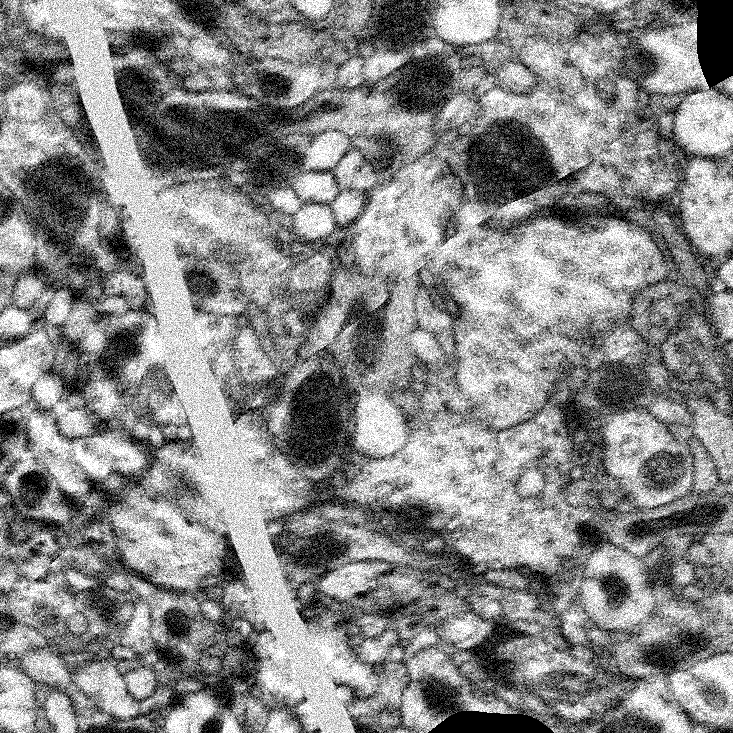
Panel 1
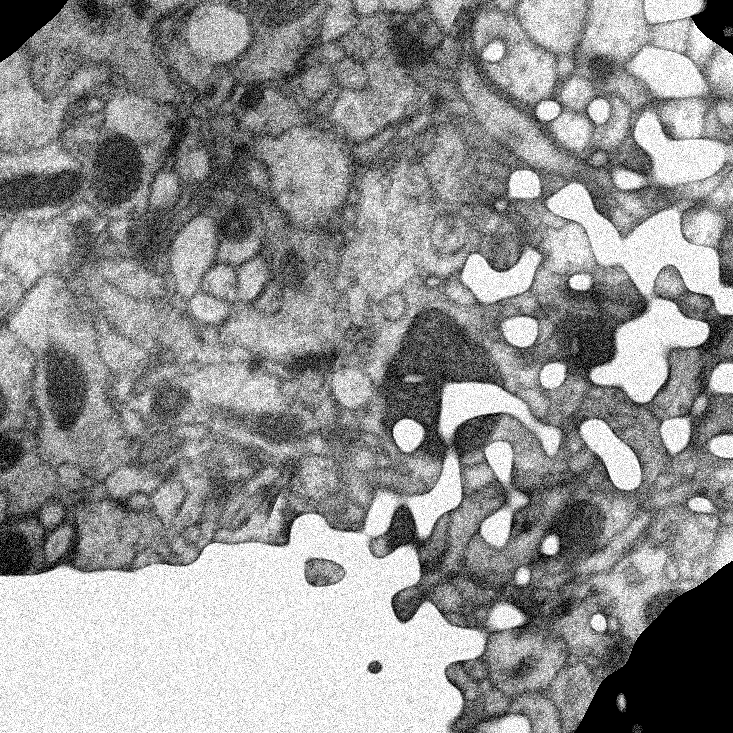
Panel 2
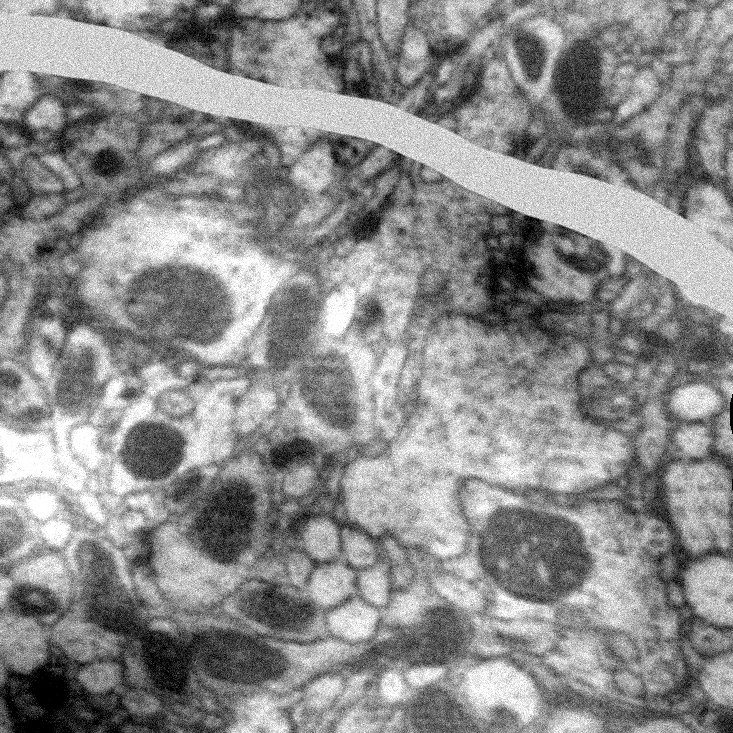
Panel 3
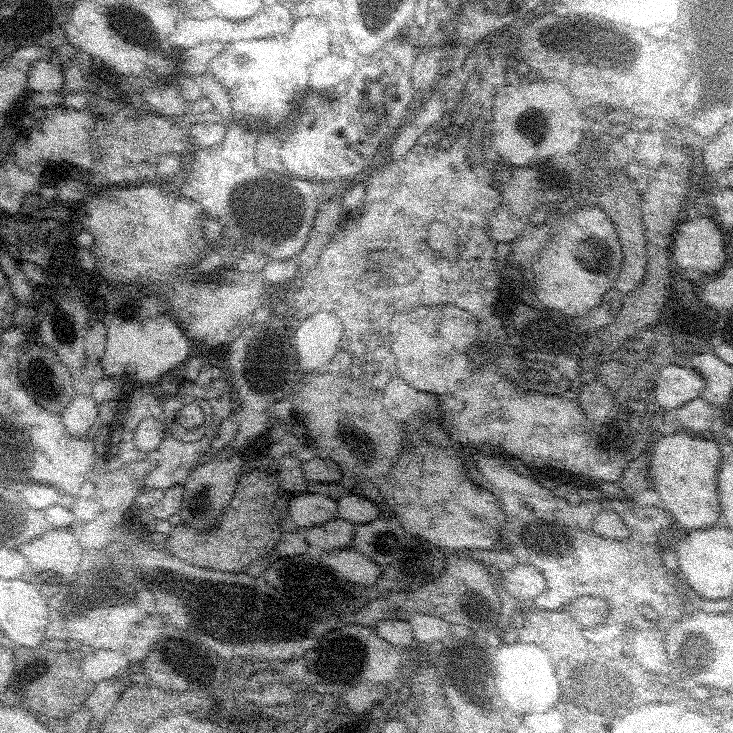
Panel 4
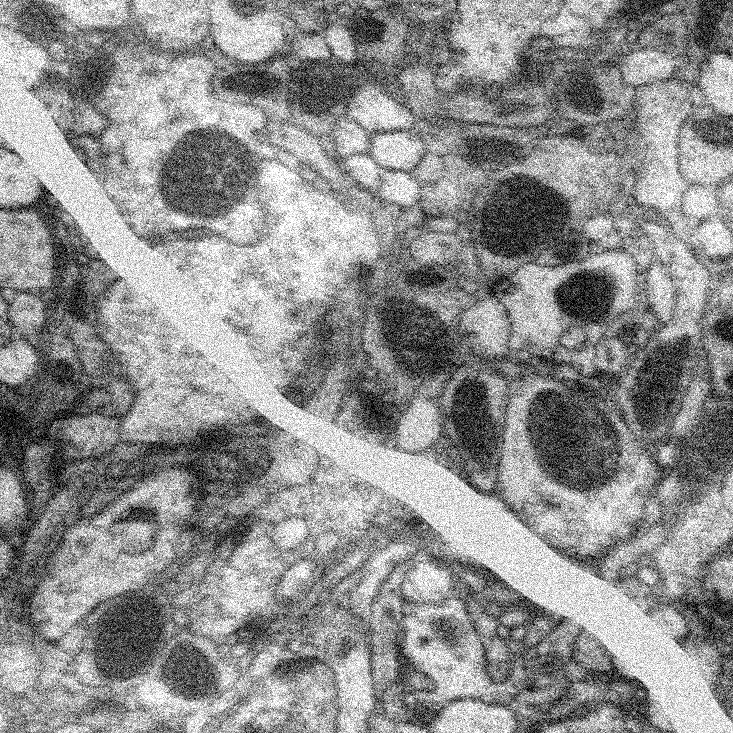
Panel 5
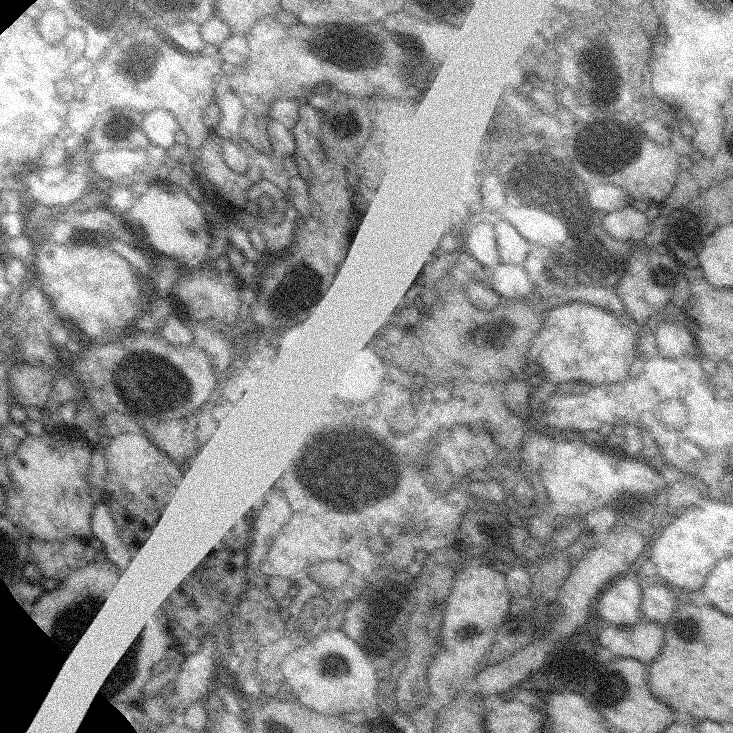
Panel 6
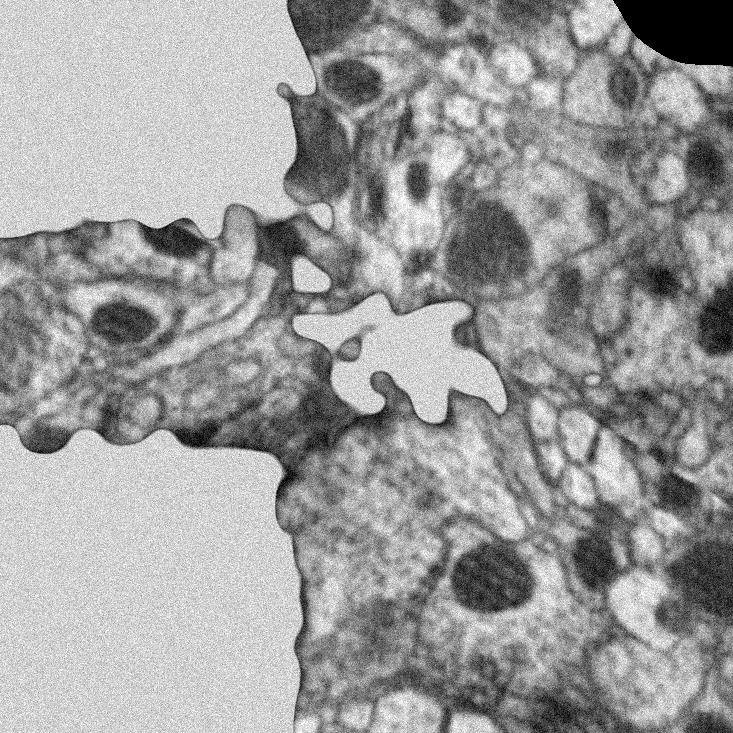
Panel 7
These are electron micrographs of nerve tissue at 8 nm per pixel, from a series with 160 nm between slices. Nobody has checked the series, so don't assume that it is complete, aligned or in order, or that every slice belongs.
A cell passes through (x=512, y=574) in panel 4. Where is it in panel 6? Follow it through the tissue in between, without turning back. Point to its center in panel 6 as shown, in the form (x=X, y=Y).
(x=671, y=340)

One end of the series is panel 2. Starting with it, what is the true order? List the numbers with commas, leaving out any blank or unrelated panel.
2, 6, 4, 1, 3, 5, 7

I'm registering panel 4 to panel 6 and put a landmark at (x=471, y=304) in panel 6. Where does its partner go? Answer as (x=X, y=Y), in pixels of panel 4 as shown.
(x=330, y=464)

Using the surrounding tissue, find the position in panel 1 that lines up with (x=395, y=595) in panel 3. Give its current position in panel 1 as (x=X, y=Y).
(x=375, y=147)

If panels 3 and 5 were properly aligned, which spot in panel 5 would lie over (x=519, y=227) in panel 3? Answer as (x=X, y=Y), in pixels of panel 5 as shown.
(x=196, y=525)

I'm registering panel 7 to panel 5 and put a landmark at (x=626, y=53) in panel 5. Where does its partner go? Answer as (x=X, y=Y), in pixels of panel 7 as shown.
(x=691, y=201)

